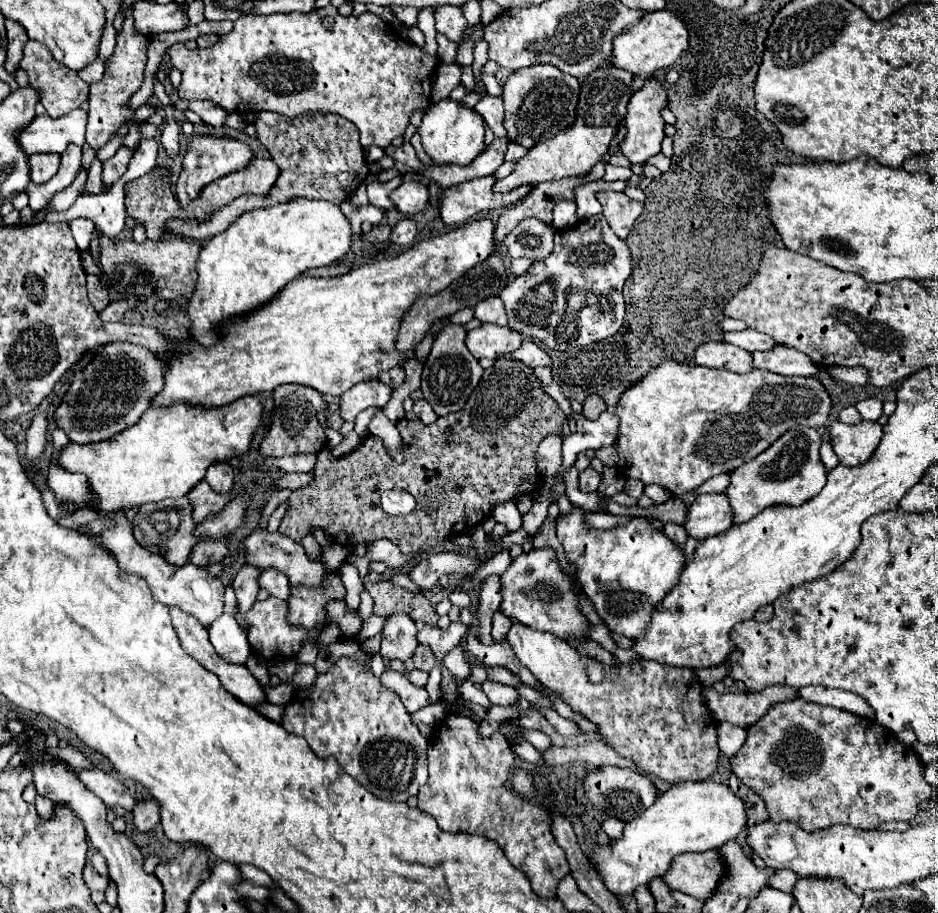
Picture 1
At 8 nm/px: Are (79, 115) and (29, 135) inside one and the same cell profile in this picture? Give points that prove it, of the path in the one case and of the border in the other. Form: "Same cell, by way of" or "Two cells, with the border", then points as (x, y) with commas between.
Same cell, by way of (62, 138)

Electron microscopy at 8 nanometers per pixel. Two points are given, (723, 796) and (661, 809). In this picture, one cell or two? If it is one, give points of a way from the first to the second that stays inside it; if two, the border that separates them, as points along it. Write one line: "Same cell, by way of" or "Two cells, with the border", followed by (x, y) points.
Same cell, by way of (666, 811)

